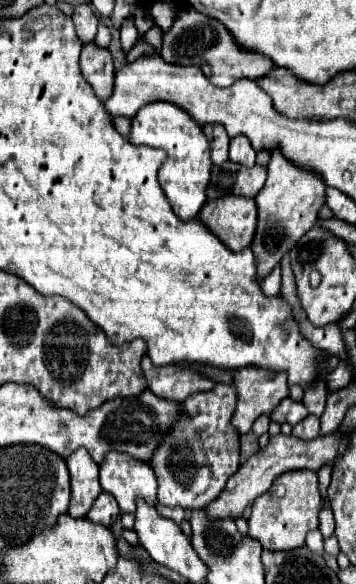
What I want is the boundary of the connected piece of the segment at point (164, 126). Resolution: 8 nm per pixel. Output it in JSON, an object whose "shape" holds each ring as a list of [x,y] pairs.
{"shape":[[[148,103],[148,107],[142,107],[132,119],[128,141],[148,147],[160,147],[166,151],[168,157],[158,169],[158,183],[168,197],[174,213],[180,219],[194,219],[206,201],[206,185],[212,167],[210,143],[200,125],[192,121],[186,111],[180,111],[180,107],[172,107],[172,103]]]}

